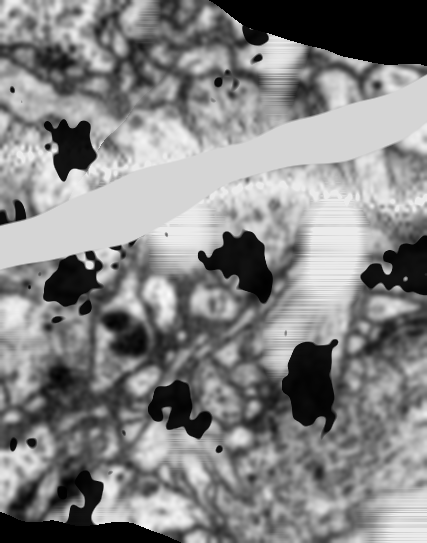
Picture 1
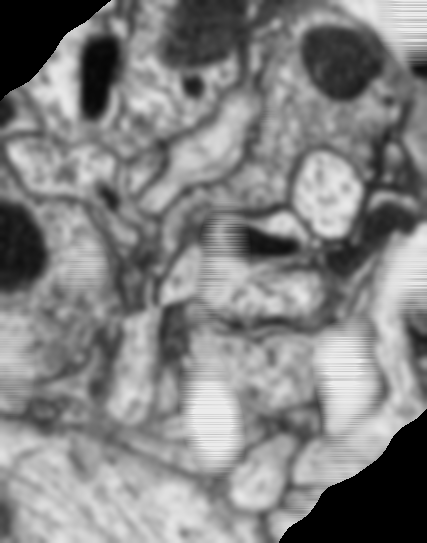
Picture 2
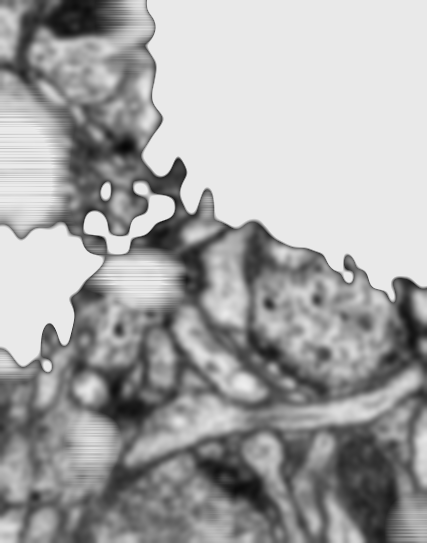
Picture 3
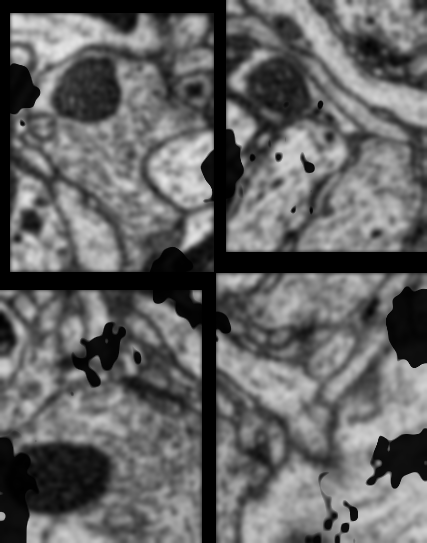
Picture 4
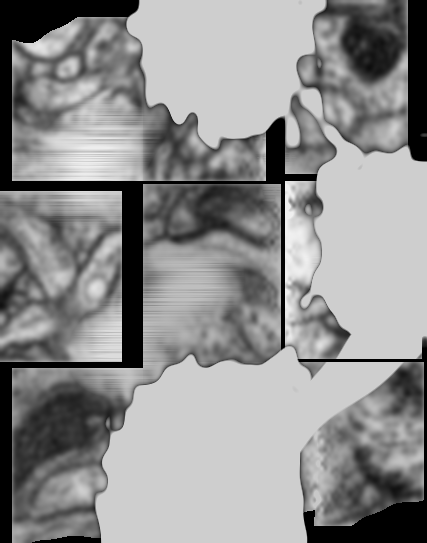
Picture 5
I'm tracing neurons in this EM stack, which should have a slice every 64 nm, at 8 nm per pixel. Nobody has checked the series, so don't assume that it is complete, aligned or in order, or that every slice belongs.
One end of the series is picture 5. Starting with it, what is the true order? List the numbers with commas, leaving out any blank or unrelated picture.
5, 3, 1, 4, 2

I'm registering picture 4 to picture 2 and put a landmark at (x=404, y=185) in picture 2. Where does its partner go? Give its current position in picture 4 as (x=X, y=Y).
(x=236, y=50)

